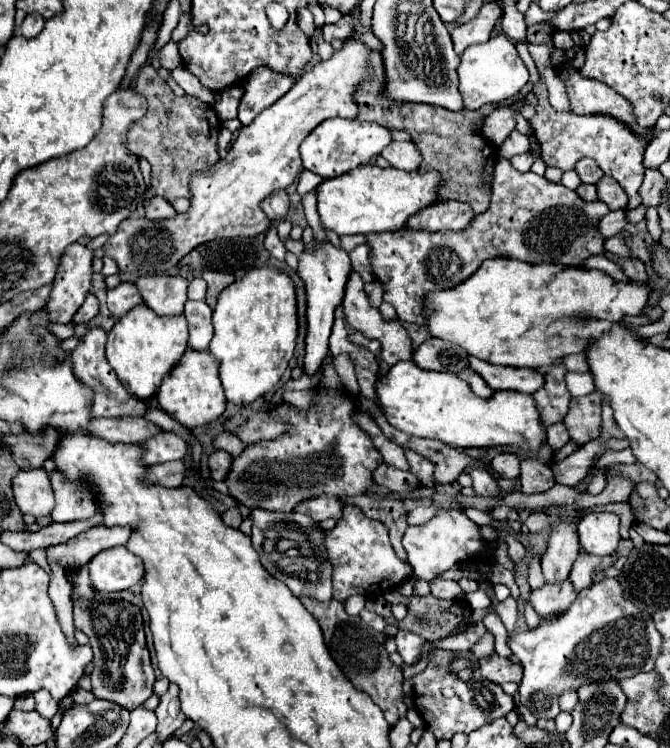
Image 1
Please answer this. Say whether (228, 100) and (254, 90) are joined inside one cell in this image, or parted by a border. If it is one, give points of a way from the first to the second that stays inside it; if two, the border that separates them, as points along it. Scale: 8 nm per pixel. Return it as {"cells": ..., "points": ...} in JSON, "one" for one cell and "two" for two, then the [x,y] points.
{"cells":"two","points":[[237,118],[238,106],[241,100],[241,95],[243,95],[244,83]]}

